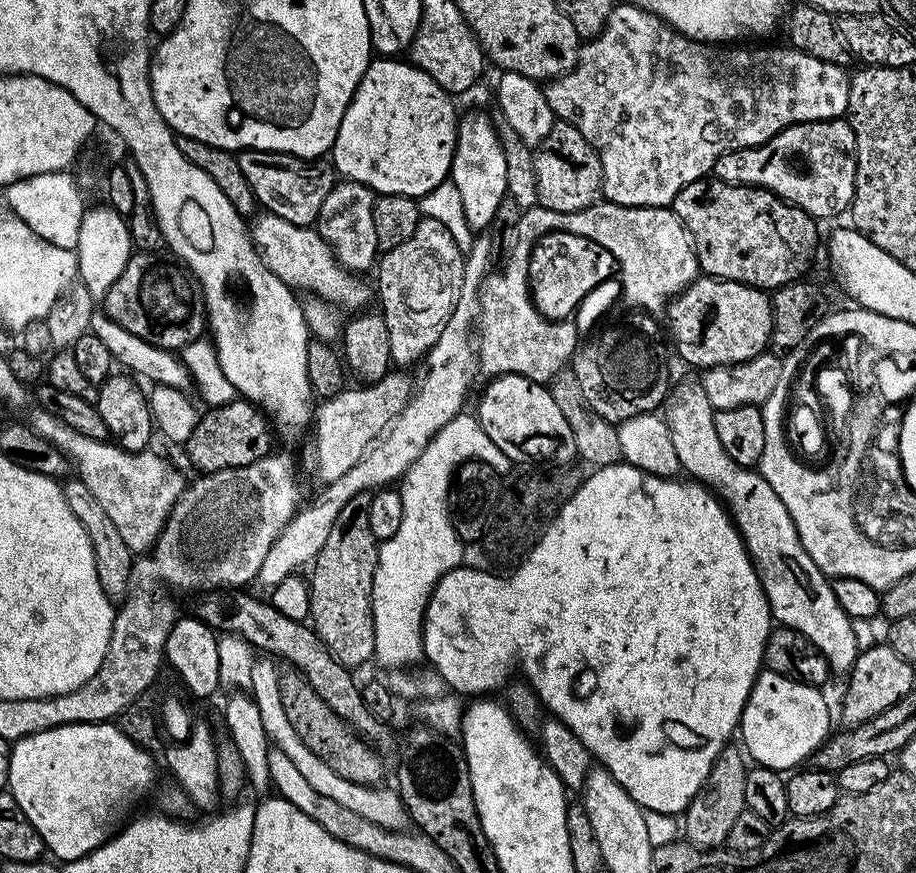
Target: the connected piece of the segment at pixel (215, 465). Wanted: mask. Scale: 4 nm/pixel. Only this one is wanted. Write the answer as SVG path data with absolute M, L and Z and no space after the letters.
M235 398L224 405L209 407L205 412L205 416L203 413L197 419L194 434L190 434L186 445L188 460L197 468L197 473L207 474L238 466L250 466L273 451L273 425L269 417L250 401Z

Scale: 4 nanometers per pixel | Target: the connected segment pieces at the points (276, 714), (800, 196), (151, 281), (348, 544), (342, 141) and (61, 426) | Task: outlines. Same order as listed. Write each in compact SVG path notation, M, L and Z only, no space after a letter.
M268 658L257 659L254 670L250 674L252 683L250 695L252 701L258 706L258 714L262 714L262 726L269 741L275 747L280 748L282 754L286 754L286 758L290 758L290 762L294 762L294 766L298 766L298 770L304 775L306 782L310 782L310 786L314 786L314 790L318 790L318 794L326 794L326 798L337 801L350 810L355 810L369 822L378 822L378 826L403 829L409 823L409 818L408 811L404 809L404 804L400 800L399 791L393 790L391 787L389 787L390 789L384 788L385 786L355 784L334 774L334 770L330 770L330 766L326 766L326 762L322 762L322 758L311 752L302 742L302 738L298 738L298 734L293 730L286 710L282 706L280 672L271 663L275 664Z
M847 119L811 120L783 128L756 148L733 148L716 159L715 179L765 188L814 218L847 213L856 185L856 139Z
M137 251L126 262L126 268L118 280L110 286L102 301L102 308L109 319L124 327L130 334L137 335L143 342L156 347L181 350L195 340L201 339L206 332L204 314L204 296L200 292L200 283L189 272L188 267L175 258L163 260L163 255Z
M359 492L350 498L350 502L346 502L346 506L342 506L342 510L338 510L338 518L334 518L334 526L330 526L330 535L310 565L310 627L328 647L330 654L349 670L356 670L359 664L371 661L376 654L372 587L376 567L380 564L380 544L370 530L371 501L372 492Z
M376 58L368 65L368 69L364 71L364 77L360 79L358 86L354 90L354 98L350 102L350 106L346 106L346 114L342 114L342 122L338 126L338 134L332 143L330 164L343 179L358 182L362 186L371 188L373 193L380 196L402 195L419 198L430 190L434 190L434 186L438 186L443 180L449 179L454 150L456 149L458 111L456 112L455 106L452 105L453 97L440 88L438 82L434 82L434 78L430 78L423 70L417 68L415 64L411 62L403 64L402 61L403 59L400 58Z
M43 410L27 417L26 423L68 457L74 472L76 468L75 475L86 482L90 494L98 498L102 510L106 510L108 517L114 521L114 526L122 533L122 539L126 546L130 546L132 553L147 553L160 537L172 507L186 487L183 474L153 450L127 452L108 440L86 438L86 434L78 434L78 430L66 426L66 422Z

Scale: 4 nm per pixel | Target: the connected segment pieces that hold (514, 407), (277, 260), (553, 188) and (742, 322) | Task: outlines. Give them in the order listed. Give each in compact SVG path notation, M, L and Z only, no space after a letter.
M518 374L493 376L487 383L474 415L482 430L486 430L486 438L502 450L505 461L517 460L520 466L540 466L543 460L557 460L557 465L568 466L577 459L570 424L545 385Z
M264 212L251 221L250 235L260 259L289 288L301 293L304 291L308 296L317 296L333 309L348 314L369 307L368 299L374 296L369 281L367 284L357 273L341 266L315 227L286 222L286 218L278 218L273 212Z
M558 122L534 152L534 174L538 178L539 207L559 212L586 210L604 191L602 162L573 124Z
M697 278L667 305L667 312L666 332L672 335L677 354L699 370L746 362L761 355L769 347L772 337L769 293L748 284Z

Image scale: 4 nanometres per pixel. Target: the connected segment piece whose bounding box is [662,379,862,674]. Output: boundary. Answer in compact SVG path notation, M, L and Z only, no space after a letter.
M699 379L680 380L677 384L675 381L669 387L662 405L662 418L670 430L670 442L674 442L674 450L678 454L681 469L685 473L688 471L693 481L703 484L705 488L715 493L728 509L732 523L740 531L748 556L752 559L758 578L762 582L762 590L768 599L773 621L786 628L797 628L803 636L810 638L810 642L814 642L814 646L818 646L821 654L828 659L829 669L833 673L846 674L854 666L856 655L862 650L862 644L856 641L857 625L852 617L846 614L846 610L838 606L838 598L834 598L832 580L824 575L823 570L814 562L814 558L810 558L802 538L798 538L798 530L794 526L794 518L790 518L790 510L786 510L782 498L774 494L774 486L770 486L770 482L766 482L766 478L761 476L759 471L738 466L738 462L734 462L734 458L726 454L722 441L714 431L715 417L716 412L710 398L706 398L706 390Z

